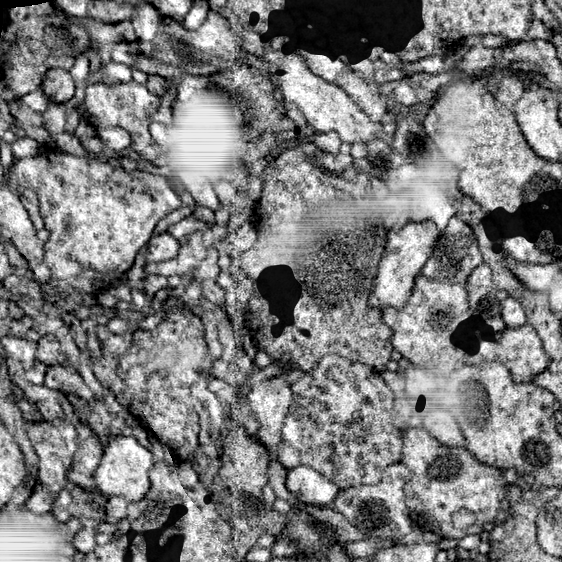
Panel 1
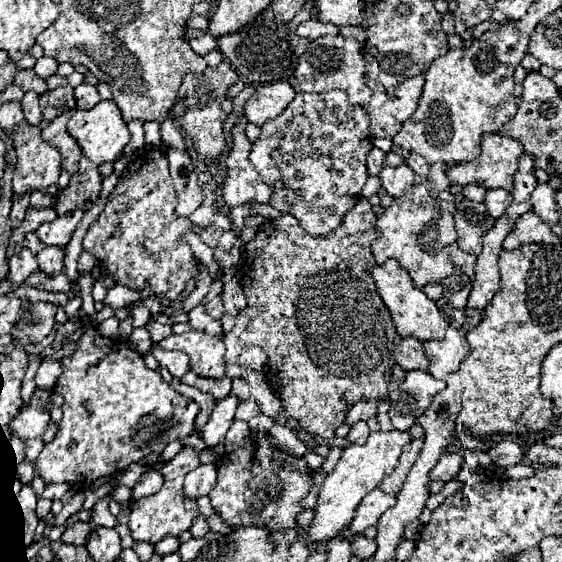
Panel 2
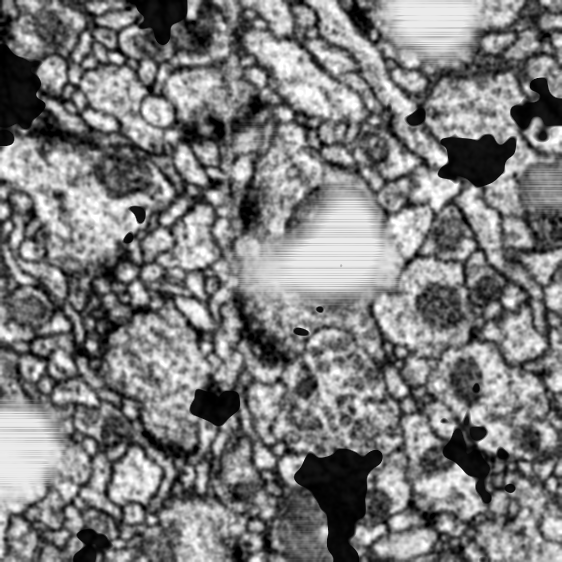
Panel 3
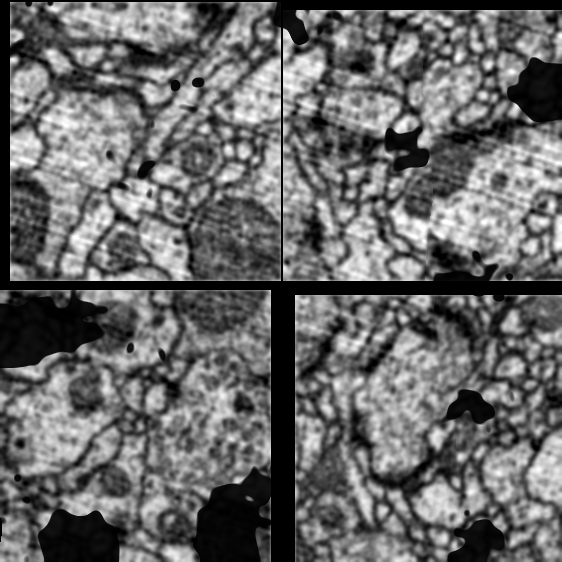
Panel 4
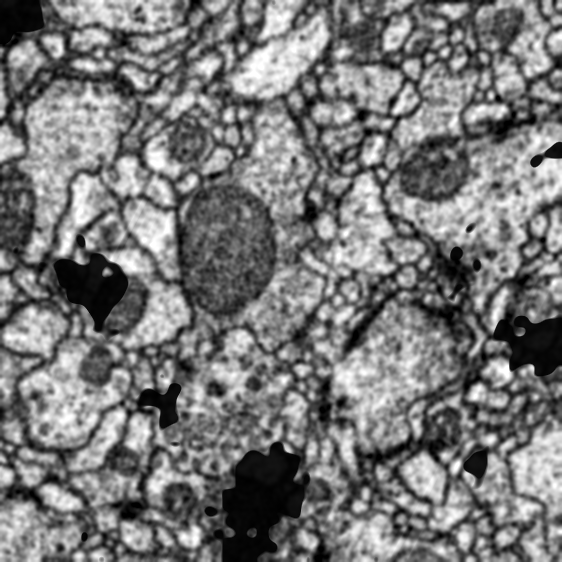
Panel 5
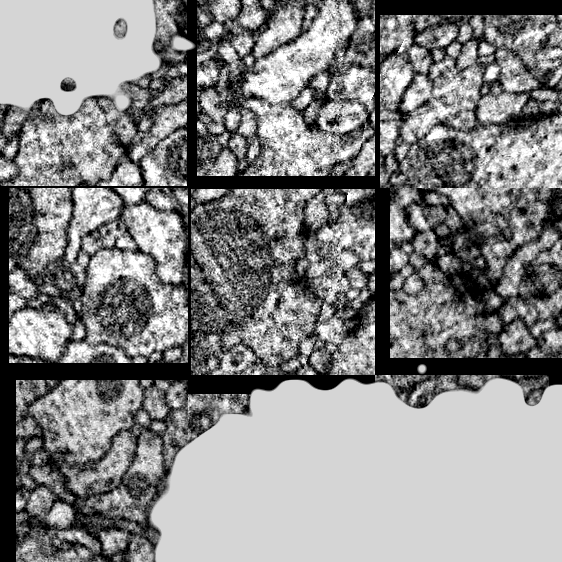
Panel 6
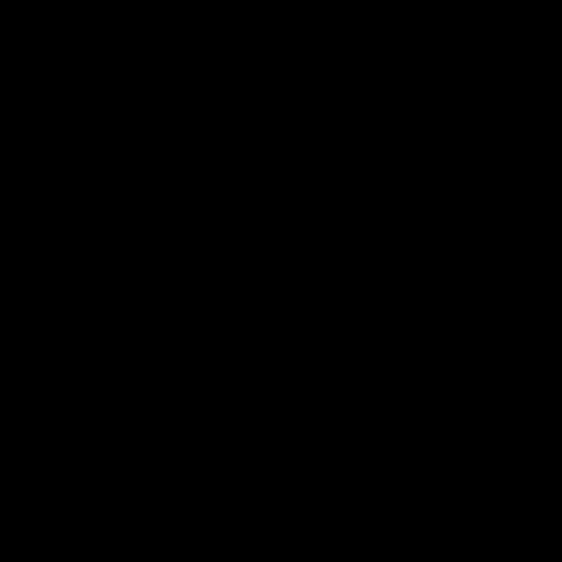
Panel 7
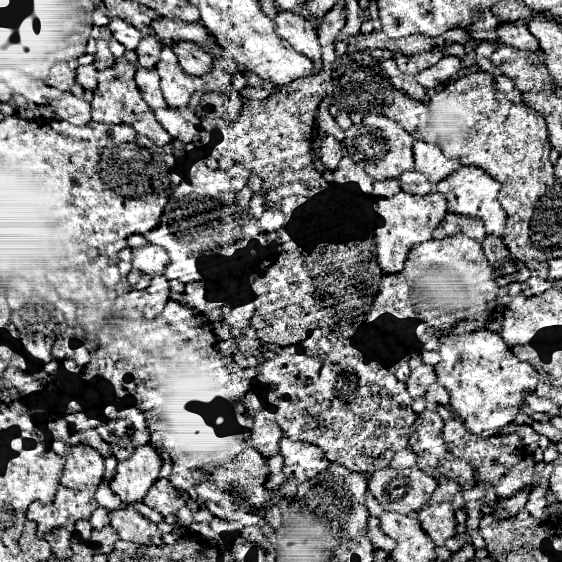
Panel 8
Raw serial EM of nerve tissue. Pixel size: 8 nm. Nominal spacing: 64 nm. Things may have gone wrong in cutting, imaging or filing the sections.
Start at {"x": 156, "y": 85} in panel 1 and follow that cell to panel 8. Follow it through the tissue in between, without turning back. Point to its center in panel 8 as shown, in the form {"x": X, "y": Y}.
{"x": 147, "y": 53}

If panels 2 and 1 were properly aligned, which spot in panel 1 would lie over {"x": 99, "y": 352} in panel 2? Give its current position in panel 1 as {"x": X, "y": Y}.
{"x": 93, "y": 275}

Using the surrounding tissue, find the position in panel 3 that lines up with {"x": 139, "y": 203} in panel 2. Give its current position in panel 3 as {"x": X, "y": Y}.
{"x": 156, "y": 401}

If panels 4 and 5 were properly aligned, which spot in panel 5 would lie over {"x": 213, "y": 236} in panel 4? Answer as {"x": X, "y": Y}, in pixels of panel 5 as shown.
{"x": 203, "y": 222}

